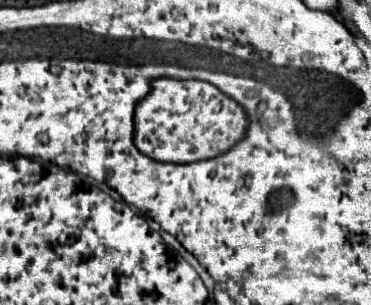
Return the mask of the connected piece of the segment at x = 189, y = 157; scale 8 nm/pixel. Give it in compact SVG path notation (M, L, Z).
M151 80L151 92L135 106L135 136L137 150L157 162L189 164L205 158L215 158L239 142L247 128L247 112L217 86L203 80Z

